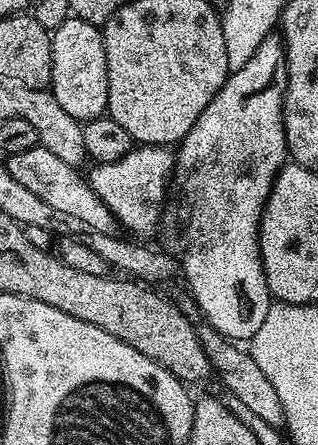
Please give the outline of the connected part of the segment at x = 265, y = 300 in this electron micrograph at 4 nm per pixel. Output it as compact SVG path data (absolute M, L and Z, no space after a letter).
M272 32L257 44L257 52L249 56L245 68L228 73L227 83L178 143L174 151L173 190L179 193L179 199L166 207L161 219L162 229L167 229L166 249L177 259L181 274L183 270L191 298L203 313L203 322L236 344L246 343L254 336L273 305L259 251L259 223L275 178L289 158L283 127L283 97L289 94L289 54L283 51L283 42L277 35Z

